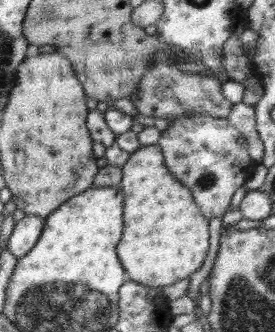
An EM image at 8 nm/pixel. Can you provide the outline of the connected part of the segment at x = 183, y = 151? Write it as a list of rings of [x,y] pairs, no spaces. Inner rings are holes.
[[[209,114],[175,117],[169,122],[167,128],[161,131],[158,144],[163,151],[164,163],[169,172],[172,172],[176,180],[181,181],[191,190],[201,215],[209,219],[223,217],[235,190],[244,187],[258,163],[253,162],[251,155],[247,152],[247,140],[241,136],[241,132],[226,117],[216,117]]]

